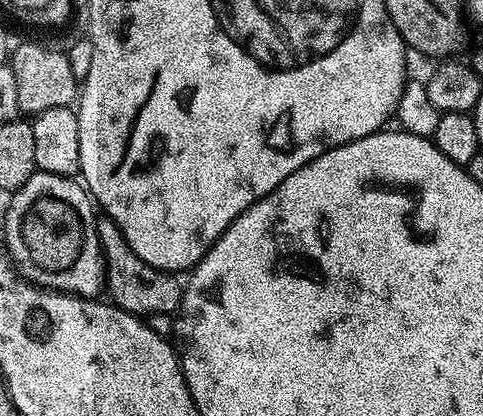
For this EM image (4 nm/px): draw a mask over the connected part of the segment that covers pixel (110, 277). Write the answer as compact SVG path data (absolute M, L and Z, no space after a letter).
M102 214L97 217L97 221L102 254L106 258L105 287L108 292L110 288L109 299L119 308L123 308L125 312L135 314L177 313L182 303L183 281L175 273L165 272L140 259L132 250L132 246L128 246L128 242L115 220Z

